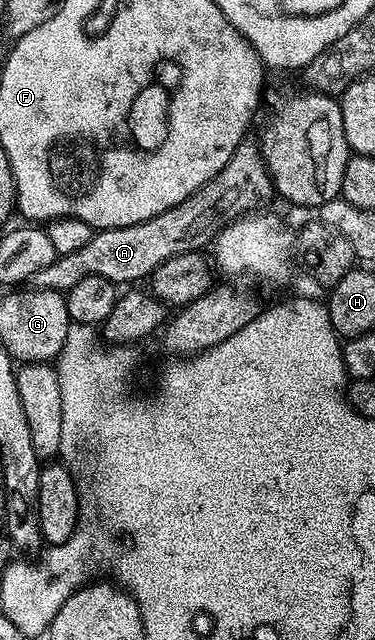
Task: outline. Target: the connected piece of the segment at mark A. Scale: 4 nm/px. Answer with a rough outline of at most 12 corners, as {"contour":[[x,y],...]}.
{"contour":[[260,148],[183,203],[94,232],[34,290],[89,275],[141,283],[167,259],[204,250],[226,223],[274,196]]}

